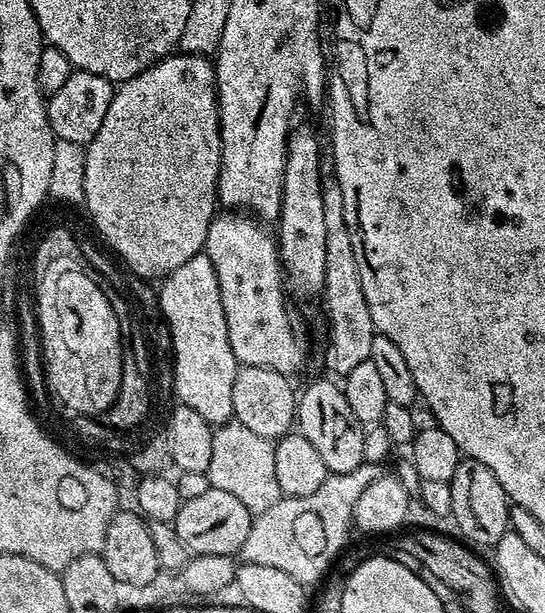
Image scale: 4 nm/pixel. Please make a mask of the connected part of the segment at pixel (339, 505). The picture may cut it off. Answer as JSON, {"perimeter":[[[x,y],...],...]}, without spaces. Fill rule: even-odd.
{"perimeter":[[[370,464],[359,465],[350,473],[334,473],[325,481],[324,486],[316,491],[314,495],[306,497],[285,497],[281,496],[274,507],[270,507],[265,513],[255,518],[254,528],[248,536],[242,553],[253,565],[269,565],[278,567],[278,571],[286,571],[286,575],[294,575],[300,584],[305,587],[312,587],[315,581],[324,577],[324,572],[336,561],[336,556],[344,549],[348,541],[348,532],[353,532],[356,520],[356,508],[358,501],[362,499],[362,493],[368,485],[377,481],[377,466]]]}

